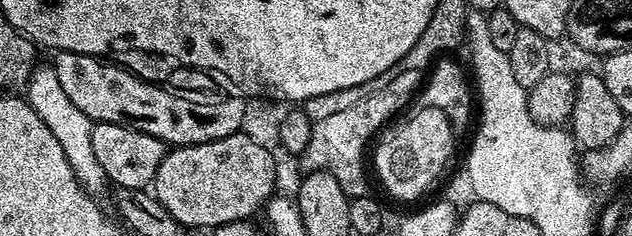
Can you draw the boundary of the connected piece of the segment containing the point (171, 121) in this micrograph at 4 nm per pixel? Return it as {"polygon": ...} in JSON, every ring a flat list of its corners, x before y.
{"polygon":[[59,51,53,57,52,66,64,93,68,93,72,105,81,109,94,123,131,127,174,147,216,141,220,137,237,135,241,130,247,103,238,100,217,105,187,102,169,95,165,86,145,83,140,76,114,63,106,63,110,61,97,55]]}

